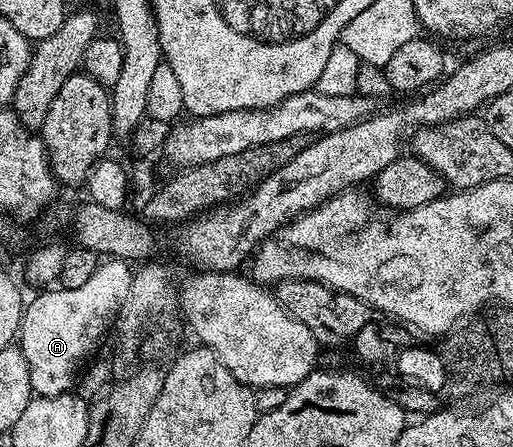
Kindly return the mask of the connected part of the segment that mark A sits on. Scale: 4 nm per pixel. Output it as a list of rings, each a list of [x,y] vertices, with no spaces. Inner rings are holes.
[[[104,258],[86,285],[78,289],[40,290],[36,294],[39,296],[24,306],[17,346],[25,353],[25,361],[29,361],[29,381],[36,396],[66,395],[74,383],[76,386],[79,366],[98,349],[103,334],[110,332],[119,318],[133,274],[132,268],[127,267],[126,259]]]

